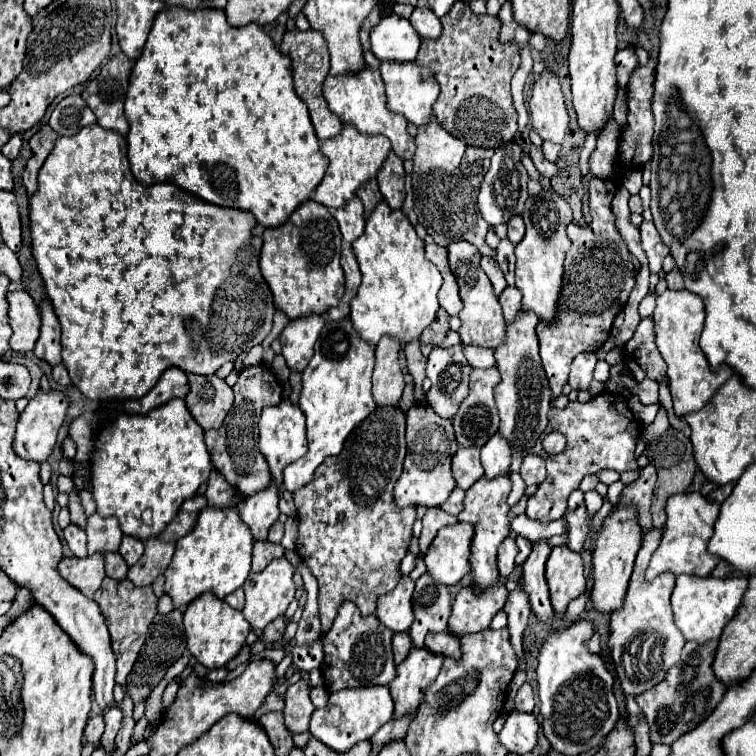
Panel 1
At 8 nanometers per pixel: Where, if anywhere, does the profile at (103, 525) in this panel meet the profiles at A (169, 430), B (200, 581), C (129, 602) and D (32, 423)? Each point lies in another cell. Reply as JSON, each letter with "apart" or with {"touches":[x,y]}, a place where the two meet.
{"A":{"touches":[115,518]},"B":"apart","C":"apart","D":"apart"}

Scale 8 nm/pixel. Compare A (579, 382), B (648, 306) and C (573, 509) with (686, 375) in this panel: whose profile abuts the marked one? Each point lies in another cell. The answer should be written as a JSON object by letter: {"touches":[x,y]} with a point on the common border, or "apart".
{"A":"apart","B":{"touches":[655,306]},"C":"apart"}

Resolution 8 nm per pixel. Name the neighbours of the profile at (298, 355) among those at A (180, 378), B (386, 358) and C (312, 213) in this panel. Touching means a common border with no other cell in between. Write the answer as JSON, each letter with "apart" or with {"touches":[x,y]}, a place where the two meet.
{"A":"apart","B":"apart","C":{"touches":[307,317]}}

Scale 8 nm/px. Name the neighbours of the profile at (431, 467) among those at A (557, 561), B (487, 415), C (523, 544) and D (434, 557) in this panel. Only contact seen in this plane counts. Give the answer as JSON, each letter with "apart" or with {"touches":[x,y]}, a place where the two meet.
{"A":"apart","B":{"touches":[454,433]},"C":"apart","D":"apart"}

